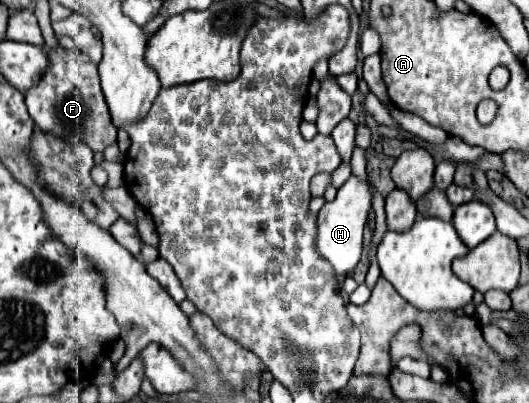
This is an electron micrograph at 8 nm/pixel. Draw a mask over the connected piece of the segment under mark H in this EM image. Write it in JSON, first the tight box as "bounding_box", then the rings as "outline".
{"bounding_box":[317,174,371,276],"outline":[[[351,174],[351,178],[337,190],[337,198],[333,202],[325,202],[317,216],[319,226],[319,238],[317,238],[317,250],[319,254],[335,268],[337,276],[349,274],[363,250],[363,228],[371,210],[371,184],[367,180],[361,180]]]}

